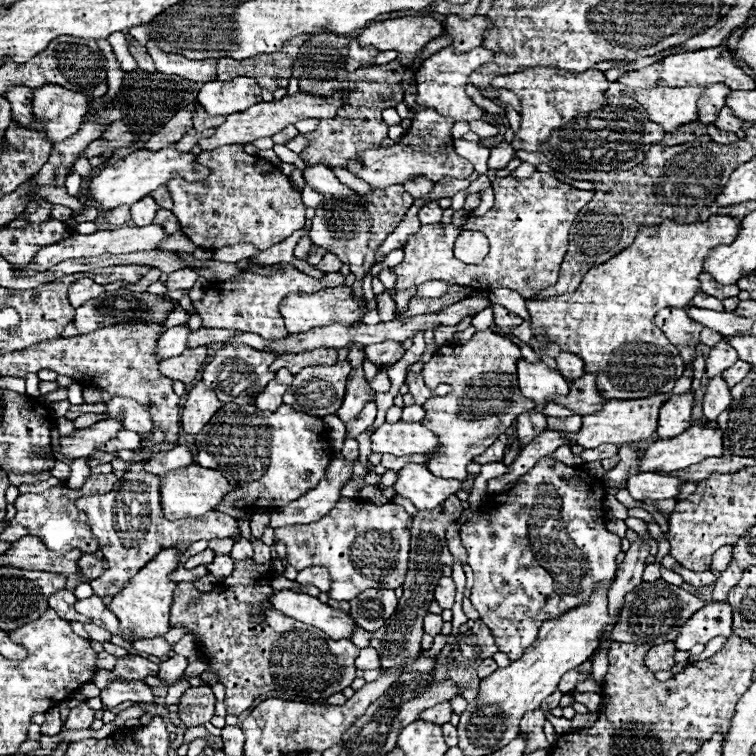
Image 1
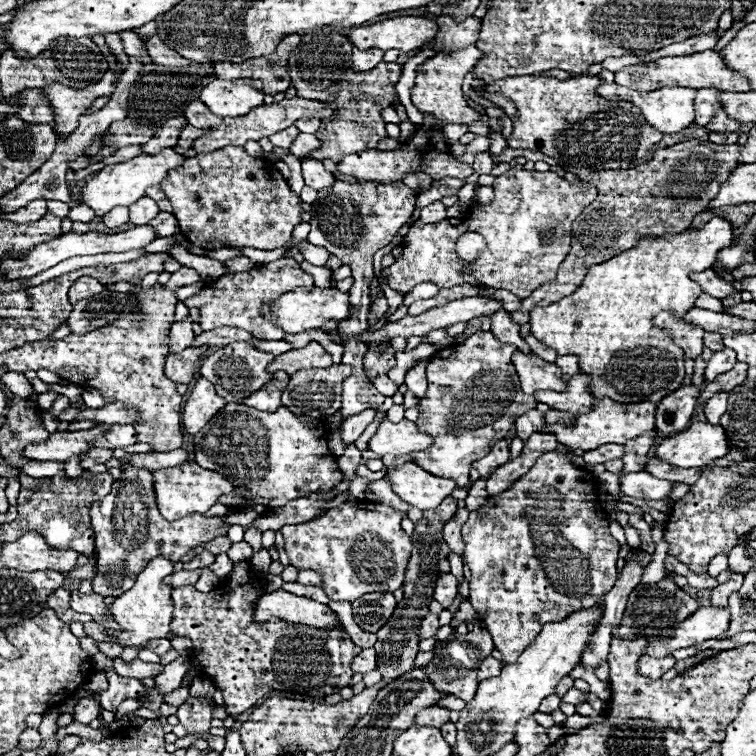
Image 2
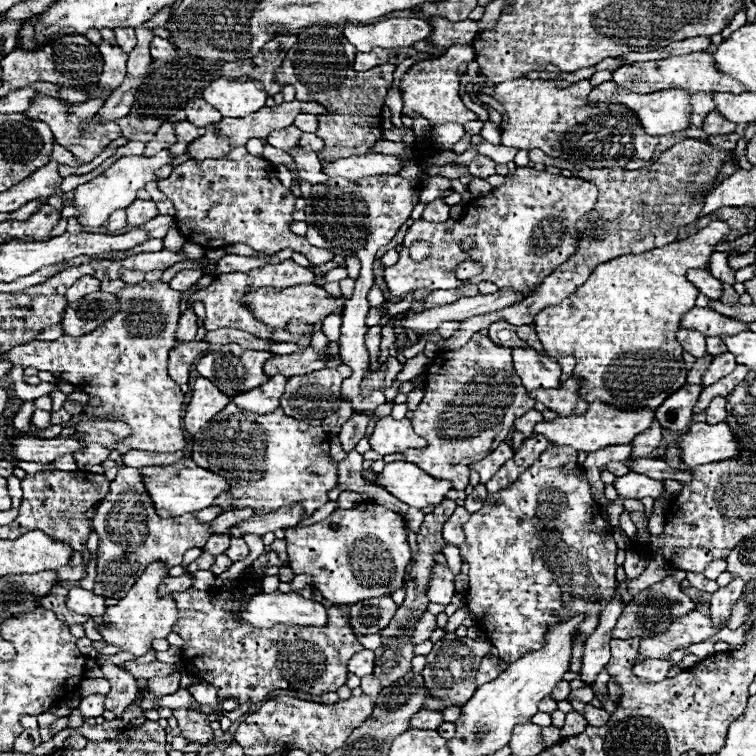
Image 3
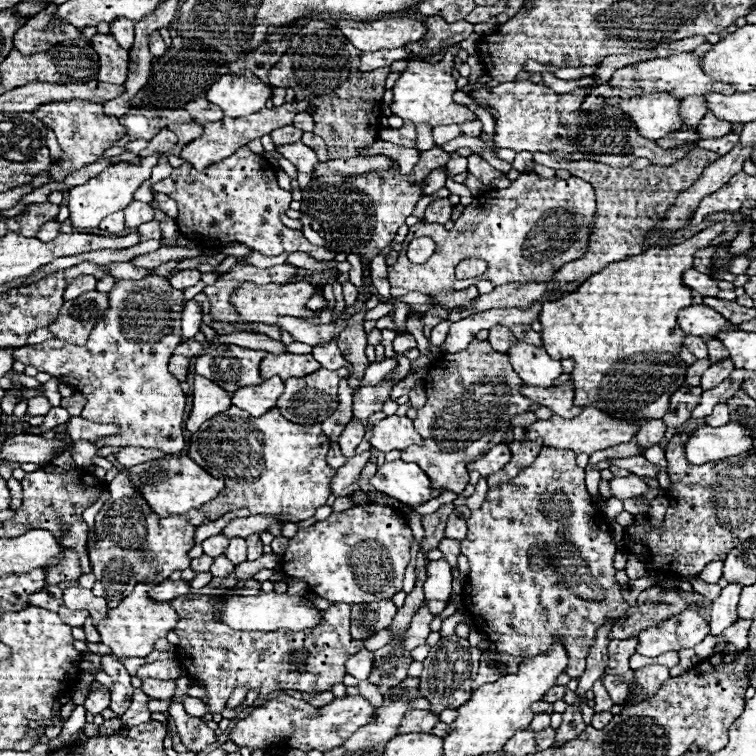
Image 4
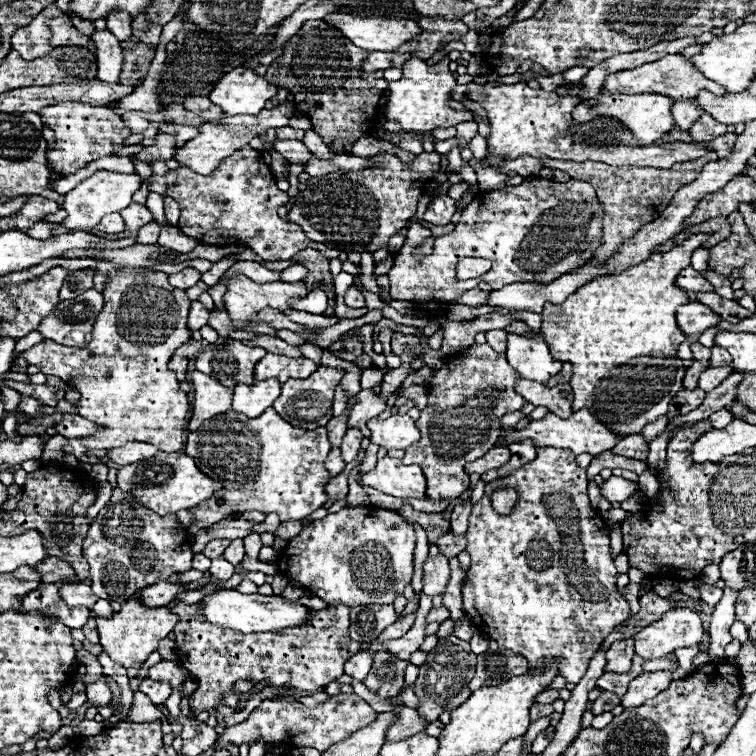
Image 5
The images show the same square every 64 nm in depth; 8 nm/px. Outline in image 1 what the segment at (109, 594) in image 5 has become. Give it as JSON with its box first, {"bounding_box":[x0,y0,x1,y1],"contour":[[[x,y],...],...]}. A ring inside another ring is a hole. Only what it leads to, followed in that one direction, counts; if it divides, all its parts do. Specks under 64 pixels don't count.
{"bounding_box":[76,462,238,596],"contour":[[[136,462],[124,472],[122,480],[126,484],[116,484],[112,492],[104,496],[82,498],[76,504],[80,510],[88,514],[90,528],[98,536],[100,552],[108,564],[102,576],[90,582],[96,596],[118,594],[124,588],[124,584],[128,584],[130,578],[164,548],[178,548],[178,546],[188,548],[192,542],[198,542],[198,540],[230,538],[238,530],[238,524],[232,516],[216,512],[216,510],[204,516],[184,518],[178,522],[166,520],[160,508],[160,478],[144,472],[142,464],[144,462]]]}

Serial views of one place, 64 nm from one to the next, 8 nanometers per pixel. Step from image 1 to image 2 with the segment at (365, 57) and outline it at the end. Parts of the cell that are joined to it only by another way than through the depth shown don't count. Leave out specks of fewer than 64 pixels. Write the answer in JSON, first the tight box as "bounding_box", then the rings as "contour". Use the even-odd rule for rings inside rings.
{"bounding_box":[352,48,384,72],"contour":[[[358,48],[352,50],[352,70],[354,72],[366,72],[372,70],[378,62],[382,62],[384,52],[380,52],[378,48],[370,48],[368,52],[360,52]]]}

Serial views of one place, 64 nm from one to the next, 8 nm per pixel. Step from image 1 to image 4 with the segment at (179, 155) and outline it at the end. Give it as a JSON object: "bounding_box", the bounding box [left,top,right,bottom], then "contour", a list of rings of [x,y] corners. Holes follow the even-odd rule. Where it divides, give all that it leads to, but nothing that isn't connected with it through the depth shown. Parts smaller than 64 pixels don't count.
{"bounding_box":[68,156,160,228],"contour":[[[148,156],[140,158],[138,164],[132,162],[120,162],[116,166],[110,166],[108,170],[100,172],[98,176],[90,178],[86,184],[76,186],[68,192],[68,210],[70,210],[70,224],[74,228],[98,228],[100,220],[112,212],[124,210],[132,202],[132,194],[140,188],[144,180],[150,178],[152,168],[158,164],[160,156]]]}

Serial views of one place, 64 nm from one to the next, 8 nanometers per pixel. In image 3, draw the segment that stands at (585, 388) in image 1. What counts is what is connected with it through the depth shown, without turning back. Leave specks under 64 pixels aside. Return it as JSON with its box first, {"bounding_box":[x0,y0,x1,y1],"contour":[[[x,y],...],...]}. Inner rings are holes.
{"bounding_box":[528,378,588,416],"contour":[[[568,378],[562,388],[552,388],[552,392],[534,390],[528,392],[528,396],[542,402],[548,410],[558,412],[560,416],[578,416],[584,414],[588,408],[588,402],[580,400],[578,390],[580,390],[580,380]]]}

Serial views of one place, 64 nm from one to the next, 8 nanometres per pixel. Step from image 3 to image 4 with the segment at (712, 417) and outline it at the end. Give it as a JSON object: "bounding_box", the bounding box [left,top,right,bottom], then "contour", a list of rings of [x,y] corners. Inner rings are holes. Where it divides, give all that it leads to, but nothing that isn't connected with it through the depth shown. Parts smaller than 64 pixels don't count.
{"bounding_box":[706,404,730,426],"contour":[[[718,404],[712,412],[712,416],[706,418],[706,424],[708,426],[722,426],[722,424],[728,424],[730,422],[730,412],[728,412],[728,406],[726,404]]]}

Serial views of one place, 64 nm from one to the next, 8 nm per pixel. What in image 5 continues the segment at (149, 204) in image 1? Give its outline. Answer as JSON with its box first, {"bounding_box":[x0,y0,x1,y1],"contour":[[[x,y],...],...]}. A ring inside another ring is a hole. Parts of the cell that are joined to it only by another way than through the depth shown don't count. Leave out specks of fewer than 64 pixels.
{"bounding_box":[120,202,152,230],"contour":[[[132,202],[128,208],[124,208],[124,212],[120,212],[122,214],[122,218],[124,218],[124,222],[126,222],[126,230],[138,230],[138,228],[142,228],[144,224],[148,224],[148,222],[152,222],[152,214],[150,214],[150,210],[146,208],[146,206],[140,206],[140,204],[136,204],[136,202]]]}

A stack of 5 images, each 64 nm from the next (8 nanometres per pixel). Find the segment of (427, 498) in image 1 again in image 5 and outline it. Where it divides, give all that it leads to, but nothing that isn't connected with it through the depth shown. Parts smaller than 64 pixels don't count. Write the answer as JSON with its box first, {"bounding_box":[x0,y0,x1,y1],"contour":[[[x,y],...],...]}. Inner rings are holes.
{"bounding_box":[362,458,426,498],"contour":[[[380,458],[376,468],[362,474],[362,486],[380,490],[394,498],[426,498],[426,478],[422,468],[402,464],[400,458]]]}

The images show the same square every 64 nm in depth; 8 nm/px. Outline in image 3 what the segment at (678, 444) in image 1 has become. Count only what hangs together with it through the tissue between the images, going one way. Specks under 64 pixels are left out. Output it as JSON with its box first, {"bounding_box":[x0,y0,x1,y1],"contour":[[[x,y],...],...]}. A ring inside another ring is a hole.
{"bounding_box":[680,422,740,466],"contour":[[[696,422],[690,430],[680,436],[682,462],[688,466],[700,466],[720,460],[730,460],[740,454],[740,440],[734,436],[732,428],[724,424],[710,426],[706,422]]]}

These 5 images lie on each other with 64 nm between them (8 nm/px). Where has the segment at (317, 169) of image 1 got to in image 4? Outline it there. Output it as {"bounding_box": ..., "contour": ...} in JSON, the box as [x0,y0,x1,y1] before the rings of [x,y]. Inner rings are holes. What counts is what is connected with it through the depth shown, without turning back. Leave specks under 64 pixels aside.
{"bounding_box":[276,142,318,176],"contour":[[[292,142],[292,144],[282,144],[276,150],[284,158],[288,158],[298,168],[298,172],[306,172],[312,176],[312,168],[318,164],[318,158],[308,146],[304,146],[302,142]]]}

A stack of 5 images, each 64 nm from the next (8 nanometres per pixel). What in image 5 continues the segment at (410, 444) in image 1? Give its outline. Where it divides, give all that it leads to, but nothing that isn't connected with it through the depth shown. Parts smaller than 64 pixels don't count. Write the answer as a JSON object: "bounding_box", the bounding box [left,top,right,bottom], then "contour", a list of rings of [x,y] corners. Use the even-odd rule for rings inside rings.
{"bounding_box":[366,414,420,450],"contour":[[[394,414],[386,420],[380,420],[380,418],[370,418],[366,422],[366,426],[370,428],[372,436],[370,436],[370,442],[372,444],[378,444],[378,446],[384,446],[388,450],[396,448],[408,448],[410,444],[414,444],[418,438],[420,438],[420,432],[414,424],[414,420],[404,414]]]}

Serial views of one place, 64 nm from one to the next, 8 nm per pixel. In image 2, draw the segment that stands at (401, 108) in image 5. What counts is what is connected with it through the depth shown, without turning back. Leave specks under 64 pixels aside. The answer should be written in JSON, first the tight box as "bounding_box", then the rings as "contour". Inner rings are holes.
{"bounding_box":[410,46,482,124],"contour":[[[468,46],[462,50],[440,52],[436,56],[428,58],[424,64],[420,64],[416,68],[416,80],[410,90],[412,104],[422,114],[430,114],[430,116],[444,120],[444,122],[470,124],[474,120],[480,120],[480,114],[476,110],[472,110],[462,96],[462,78],[476,66],[476,60],[480,60],[480,56],[482,56],[482,52],[476,46]]]}

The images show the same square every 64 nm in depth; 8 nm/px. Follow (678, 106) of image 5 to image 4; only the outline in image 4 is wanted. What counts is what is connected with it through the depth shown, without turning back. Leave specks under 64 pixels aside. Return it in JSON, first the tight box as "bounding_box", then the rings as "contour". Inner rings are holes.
{"bounding_box":[680,96,708,128],"contour":[[[688,96],[680,104],[680,118],[686,128],[696,128],[706,112],[708,108],[704,108],[704,96]]]}

